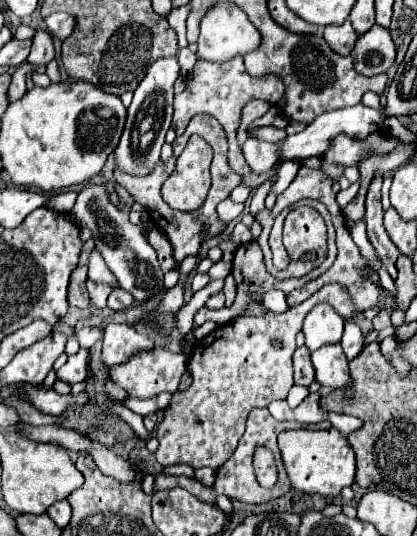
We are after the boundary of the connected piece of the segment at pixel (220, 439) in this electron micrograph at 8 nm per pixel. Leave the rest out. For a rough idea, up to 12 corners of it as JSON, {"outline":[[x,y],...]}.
{"outline":[[312,305],[236,317],[194,345],[156,429],[160,465],[222,467],[254,407],[286,399]]}

